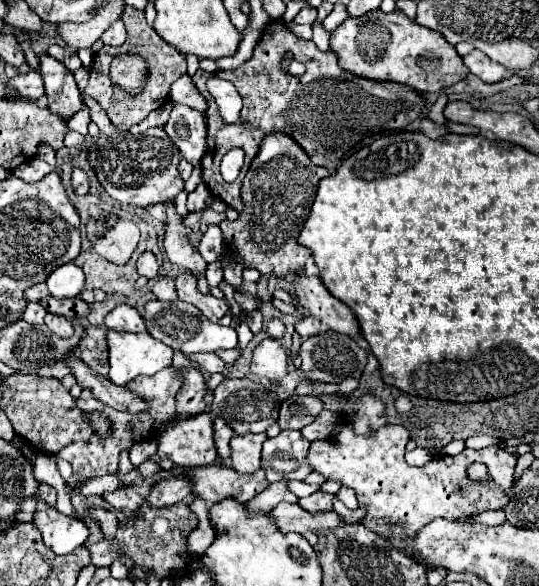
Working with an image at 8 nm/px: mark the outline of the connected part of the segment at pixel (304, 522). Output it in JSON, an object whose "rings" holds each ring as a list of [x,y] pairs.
{"rings":[[[278,503],[270,513],[268,513],[278,531],[294,531],[294,533],[304,533],[304,531],[318,531],[318,529],[334,529],[342,525],[344,521],[334,513],[308,513],[300,505],[290,505],[290,503]]]}

